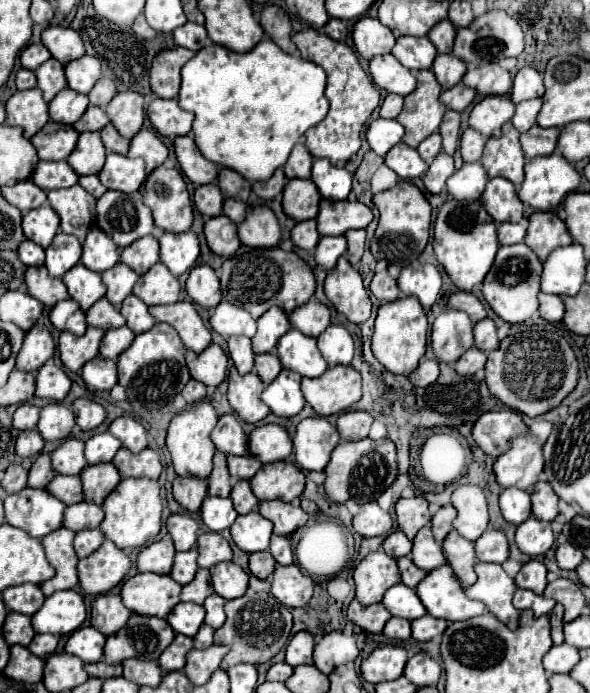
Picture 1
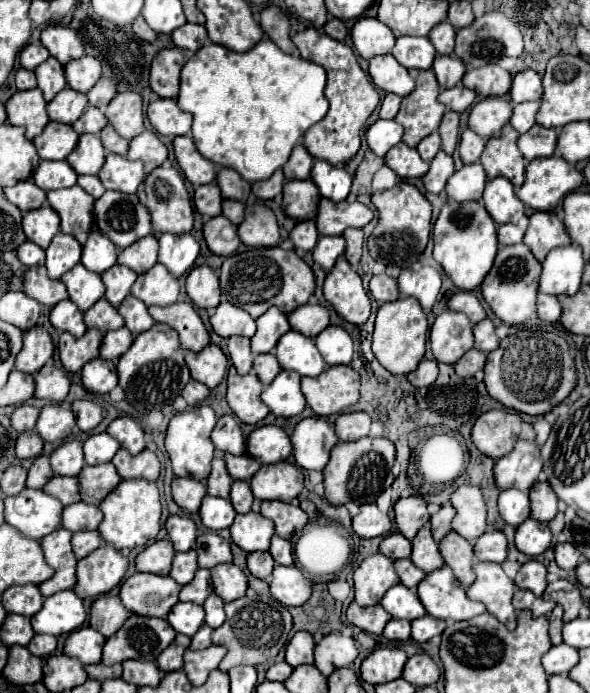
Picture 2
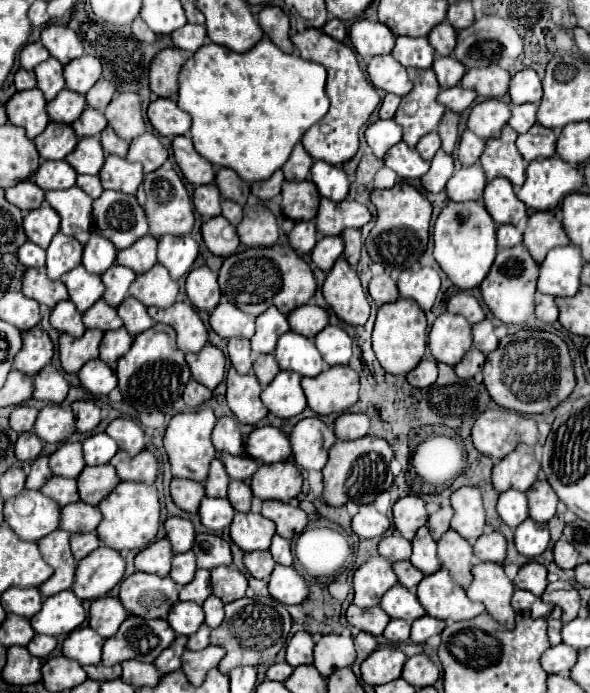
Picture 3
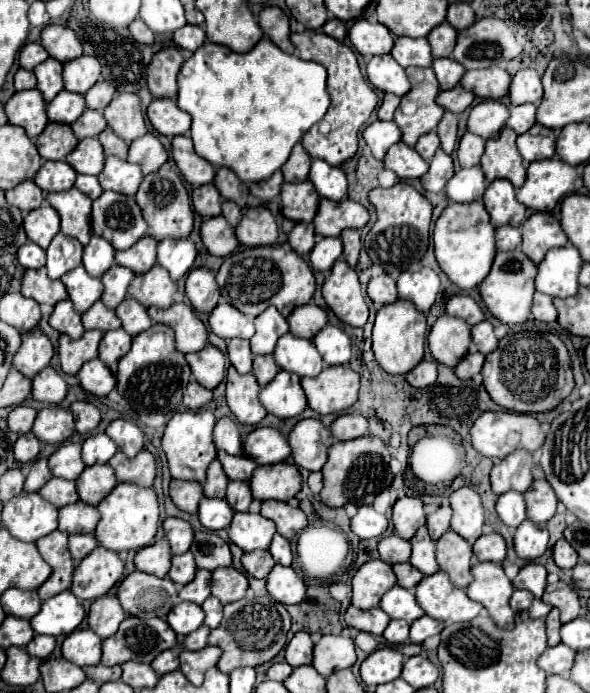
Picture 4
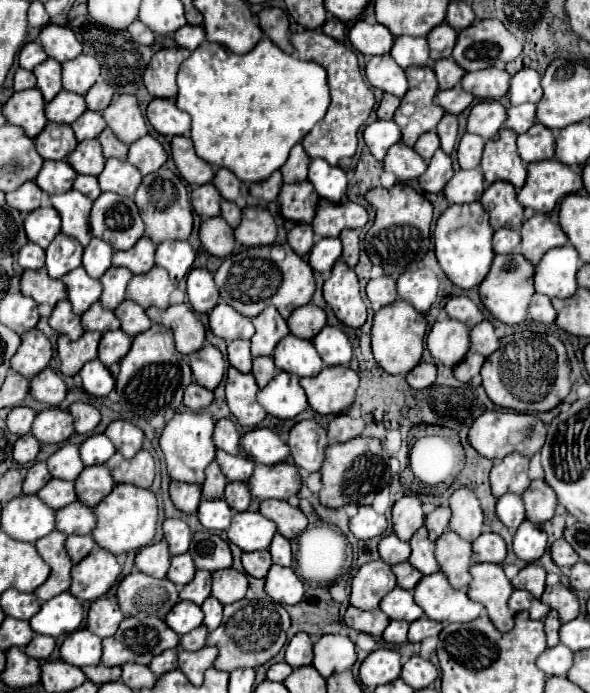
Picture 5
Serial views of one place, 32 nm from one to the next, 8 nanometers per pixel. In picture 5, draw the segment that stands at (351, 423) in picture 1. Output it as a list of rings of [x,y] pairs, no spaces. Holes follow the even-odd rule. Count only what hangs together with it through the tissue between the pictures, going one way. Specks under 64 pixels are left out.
[[[340,414],[328,422],[328,438],[330,442],[348,442],[352,438],[358,438],[364,430],[362,418],[350,418],[348,414]]]

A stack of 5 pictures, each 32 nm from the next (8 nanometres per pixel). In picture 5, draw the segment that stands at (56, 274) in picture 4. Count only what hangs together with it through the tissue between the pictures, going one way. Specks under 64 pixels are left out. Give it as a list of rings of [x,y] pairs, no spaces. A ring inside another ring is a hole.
[[[58,234],[46,250],[46,268],[50,278],[62,278],[66,272],[82,264],[82,246],[80,242]]]

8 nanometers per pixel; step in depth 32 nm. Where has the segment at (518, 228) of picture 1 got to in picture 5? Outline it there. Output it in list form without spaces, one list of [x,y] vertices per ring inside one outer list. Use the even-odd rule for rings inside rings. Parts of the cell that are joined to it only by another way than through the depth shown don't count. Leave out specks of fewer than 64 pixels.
[[[500,228],[494,232],[492,244],[496,254],[510,254],[520,246],[520,232],[512,228]]]

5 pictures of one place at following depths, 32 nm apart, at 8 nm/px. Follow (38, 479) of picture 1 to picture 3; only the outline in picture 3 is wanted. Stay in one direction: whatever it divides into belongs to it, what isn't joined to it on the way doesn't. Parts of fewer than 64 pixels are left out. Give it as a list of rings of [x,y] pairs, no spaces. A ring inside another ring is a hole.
[[[40,456],[40,458],[36,458],[32,462],[30,474],[26,478],[26,488],[28,490],[40,490],[50,478],[52,478],[52,470],[48,466],[48,458],[46,456]]]

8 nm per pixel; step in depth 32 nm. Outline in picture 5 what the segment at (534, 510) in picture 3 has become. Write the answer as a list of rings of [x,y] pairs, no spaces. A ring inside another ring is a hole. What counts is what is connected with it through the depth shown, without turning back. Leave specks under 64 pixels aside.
[[[532,480],[522,494],[522,502],[526,506],[526,518],[534,524],[544,524],[554,516],[556,494],[544,480]]]

